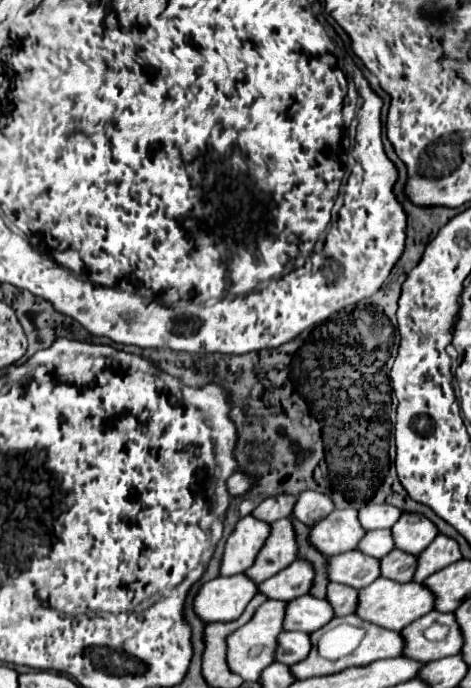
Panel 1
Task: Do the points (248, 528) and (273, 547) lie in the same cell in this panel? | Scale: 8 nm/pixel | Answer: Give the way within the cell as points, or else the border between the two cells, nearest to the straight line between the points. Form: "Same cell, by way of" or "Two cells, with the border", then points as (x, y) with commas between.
Two cells, with the border (245, 573), (254, 564), (259, 549), (262, 549), (264, 542), (266, 542), (267, 537), (270, 535), (271, 525)

